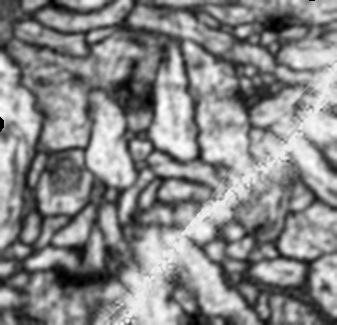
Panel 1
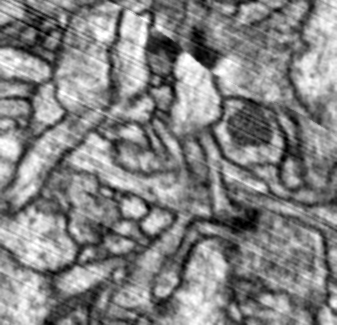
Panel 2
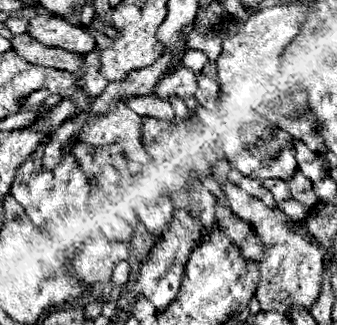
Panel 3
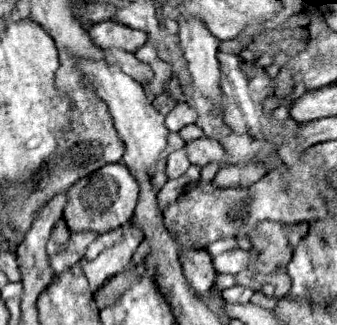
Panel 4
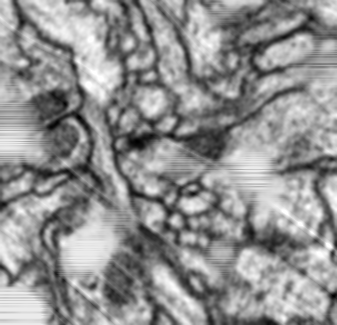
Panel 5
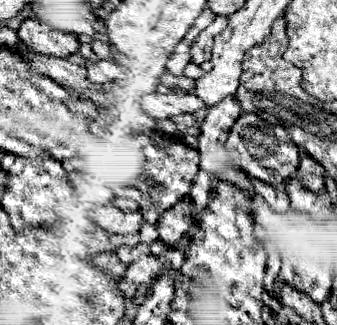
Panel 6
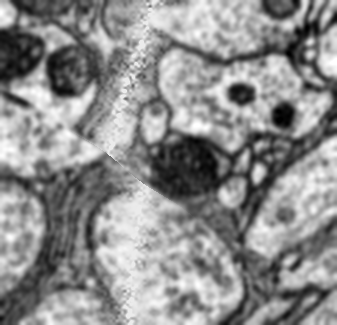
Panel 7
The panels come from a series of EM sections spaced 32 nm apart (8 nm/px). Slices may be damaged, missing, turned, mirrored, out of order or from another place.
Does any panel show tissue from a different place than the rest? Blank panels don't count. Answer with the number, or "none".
7

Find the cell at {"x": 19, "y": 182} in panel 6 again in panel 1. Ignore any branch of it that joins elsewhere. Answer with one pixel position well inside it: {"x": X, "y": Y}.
{"x": 311, "y": 233}

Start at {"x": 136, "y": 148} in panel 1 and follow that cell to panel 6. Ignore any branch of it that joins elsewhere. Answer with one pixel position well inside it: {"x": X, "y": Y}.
{"x": 187, "y": 124}

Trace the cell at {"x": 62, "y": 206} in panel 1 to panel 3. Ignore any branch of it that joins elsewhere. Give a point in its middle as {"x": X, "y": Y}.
{"x": 257, "y": 150}

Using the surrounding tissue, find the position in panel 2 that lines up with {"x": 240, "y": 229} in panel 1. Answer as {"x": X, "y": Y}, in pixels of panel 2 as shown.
{"x": 114, "y": 224}

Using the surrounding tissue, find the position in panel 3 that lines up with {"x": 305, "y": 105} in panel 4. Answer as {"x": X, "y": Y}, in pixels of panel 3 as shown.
{"x": 79, "y": 35}

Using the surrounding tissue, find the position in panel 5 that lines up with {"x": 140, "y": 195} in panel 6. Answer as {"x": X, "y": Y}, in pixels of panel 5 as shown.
{"x": 175, "y": 183}

